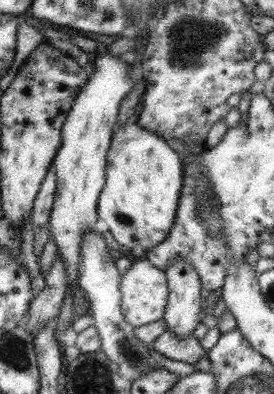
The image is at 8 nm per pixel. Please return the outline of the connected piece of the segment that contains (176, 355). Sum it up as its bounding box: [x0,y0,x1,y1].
[151,329,207,365]

